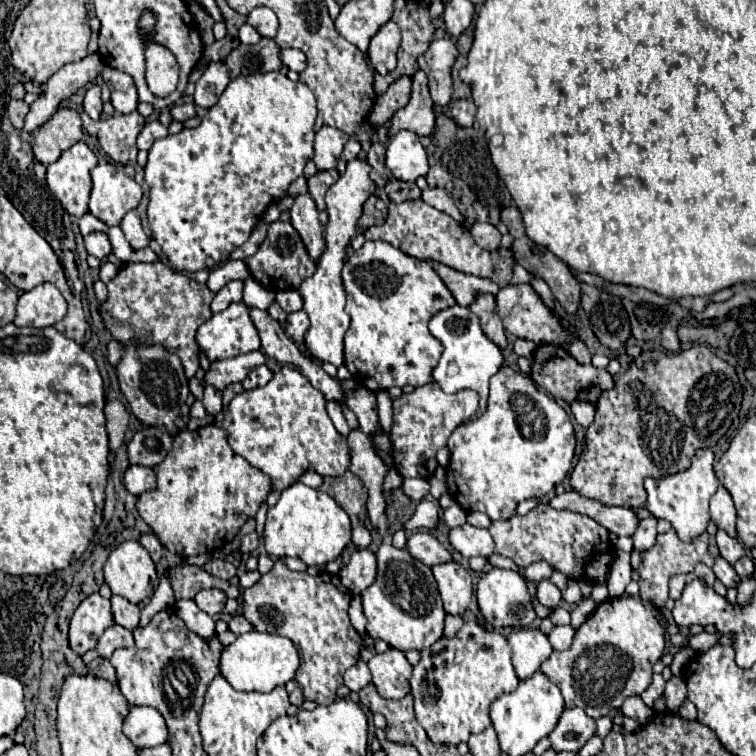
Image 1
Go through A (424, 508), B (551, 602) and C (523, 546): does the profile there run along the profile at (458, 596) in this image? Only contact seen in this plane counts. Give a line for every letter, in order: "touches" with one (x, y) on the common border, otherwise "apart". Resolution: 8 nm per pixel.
A: apart
B: apart
C: apart

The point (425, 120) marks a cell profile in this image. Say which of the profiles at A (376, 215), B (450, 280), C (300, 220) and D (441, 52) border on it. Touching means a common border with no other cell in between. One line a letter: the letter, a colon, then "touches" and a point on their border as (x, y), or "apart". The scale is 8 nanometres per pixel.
A: apart
B: apart
C: apart
D: touches (429, 91)

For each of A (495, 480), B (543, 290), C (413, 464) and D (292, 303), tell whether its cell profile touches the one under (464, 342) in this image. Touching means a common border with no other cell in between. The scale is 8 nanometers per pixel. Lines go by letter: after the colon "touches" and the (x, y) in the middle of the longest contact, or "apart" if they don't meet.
A: touches (487, 397)
B: apart
C: touches (459, 391)
D: apart

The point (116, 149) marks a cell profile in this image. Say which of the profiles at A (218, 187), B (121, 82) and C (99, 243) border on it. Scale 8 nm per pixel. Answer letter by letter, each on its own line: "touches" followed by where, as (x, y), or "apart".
A: touches (147, 203)
B: touches (127, 113)
C: apart

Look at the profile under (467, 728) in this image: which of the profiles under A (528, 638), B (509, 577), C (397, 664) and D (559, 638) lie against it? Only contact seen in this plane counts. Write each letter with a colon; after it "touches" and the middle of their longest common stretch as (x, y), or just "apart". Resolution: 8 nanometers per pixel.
A: touches (511, 659)
B: touches (490, 626)
C: touches (409, 680)
D: apart

